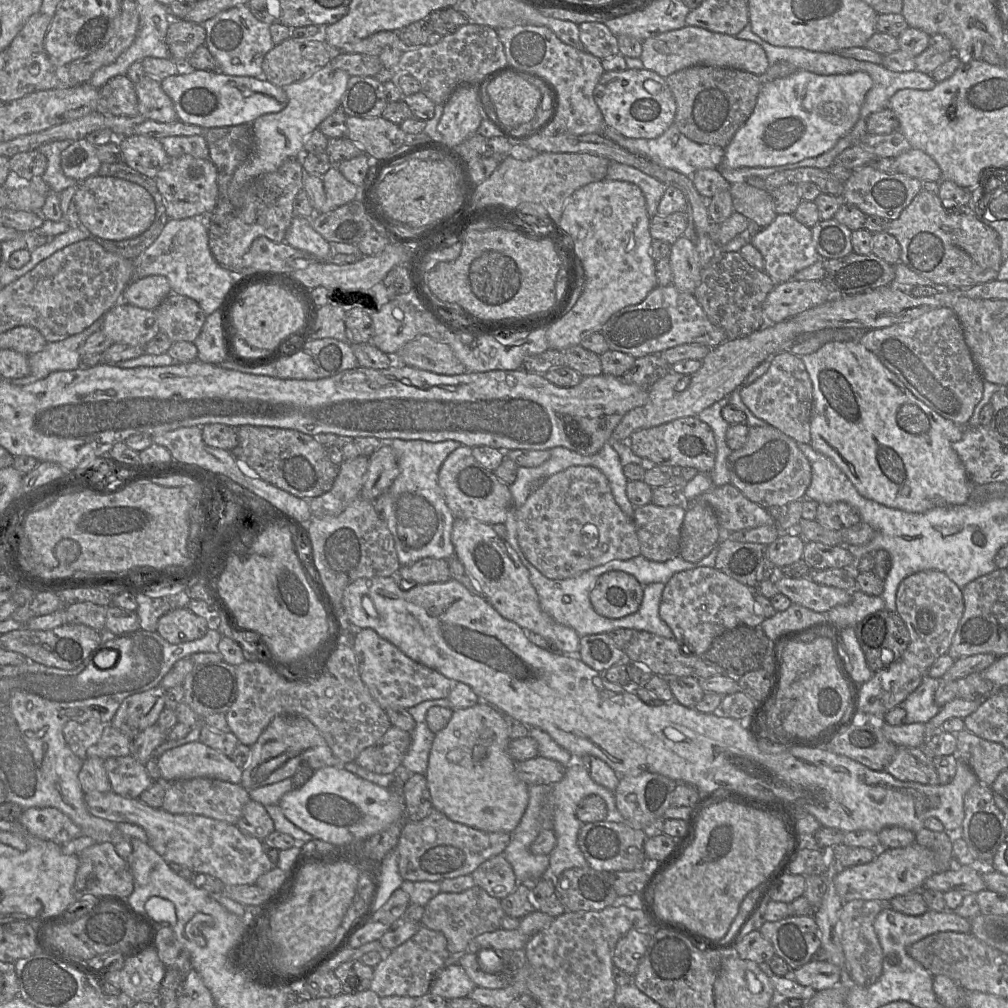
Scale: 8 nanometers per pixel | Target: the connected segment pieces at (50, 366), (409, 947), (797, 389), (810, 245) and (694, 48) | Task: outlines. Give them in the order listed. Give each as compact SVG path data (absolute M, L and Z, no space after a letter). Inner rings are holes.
M103 317L97 319L81 333L58 342L48 342L45 347L28 357L30 373L12 379L14 385L25 386L47 377L54 371L70 371L81 366L82 345L95 331L101 329Z
M421 925L407 941L390 952L384 953L381 962L374 967L370 990L380 997L421 997L430 992L430 987L440 971L447 964L452 964L449 963L450 956L445 935Z
M789 350L778 352L771 358L767 372L743 387L740 396L757 418L774 426L797 443L811 442L813 385L800 356L792 354Z
M793 214L777 215L771 224L750 238L764 259L764 271L775 283L790 280L798 271L811 266L820 257L814 246L811 228L798 222Z
M688 25L644 40L640 60L645 69L663 78L698 65L734 68L762 76L770 66L765 51L757 43Z

